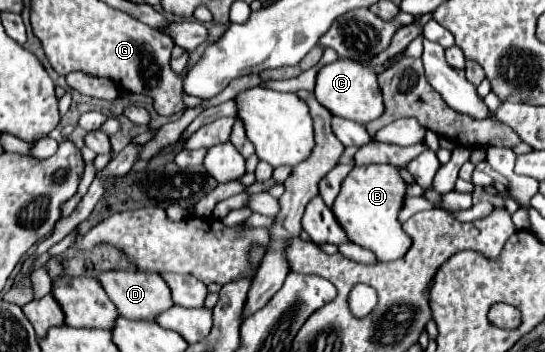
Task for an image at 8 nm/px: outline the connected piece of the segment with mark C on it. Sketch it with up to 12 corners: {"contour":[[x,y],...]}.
{"contour":[[355,60],[317,74],[331,114],[373,122],[385,112],[377,74]]}

